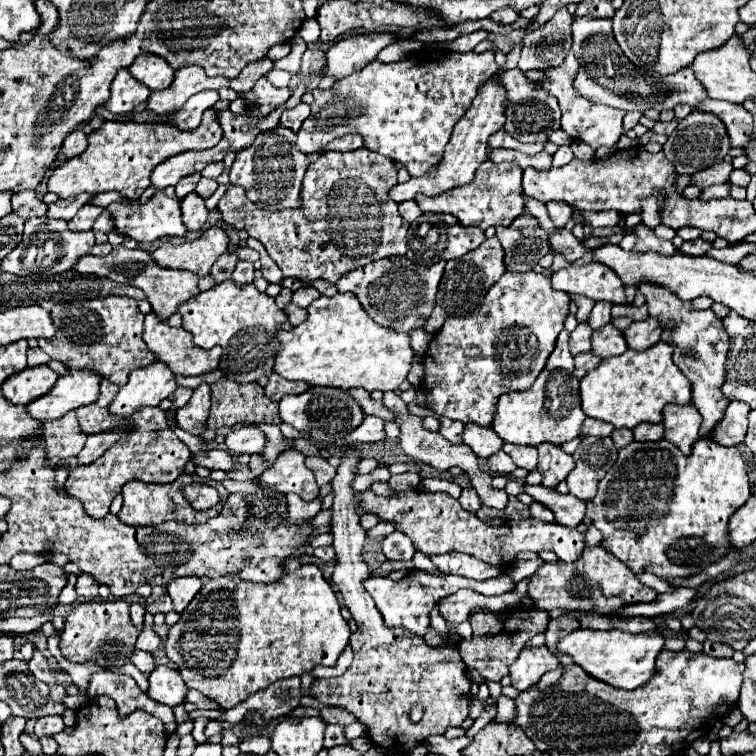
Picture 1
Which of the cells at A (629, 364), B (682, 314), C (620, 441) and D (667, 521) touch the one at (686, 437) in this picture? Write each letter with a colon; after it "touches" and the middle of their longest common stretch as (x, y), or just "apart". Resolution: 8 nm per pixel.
A: touches (671, 403)
B: touches (701, 418)
C: apart
D: touches (678, 447)

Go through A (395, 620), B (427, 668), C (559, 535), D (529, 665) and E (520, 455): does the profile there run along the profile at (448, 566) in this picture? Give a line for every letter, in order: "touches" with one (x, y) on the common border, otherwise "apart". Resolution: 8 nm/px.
A: touches (456, 575)
B: apart
C: touches (470, 555)
D: apart
E: apart

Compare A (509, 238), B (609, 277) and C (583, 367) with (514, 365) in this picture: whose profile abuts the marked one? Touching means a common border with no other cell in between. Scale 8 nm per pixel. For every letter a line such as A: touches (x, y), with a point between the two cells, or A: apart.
A: touches (519, 271)
B: touches (555, 289)
C: apart

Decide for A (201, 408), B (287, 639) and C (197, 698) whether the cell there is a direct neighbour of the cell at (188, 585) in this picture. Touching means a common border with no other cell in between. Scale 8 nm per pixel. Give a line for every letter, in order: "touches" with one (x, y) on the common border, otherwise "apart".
A: apart
B: touches (192, 599)
C: apart

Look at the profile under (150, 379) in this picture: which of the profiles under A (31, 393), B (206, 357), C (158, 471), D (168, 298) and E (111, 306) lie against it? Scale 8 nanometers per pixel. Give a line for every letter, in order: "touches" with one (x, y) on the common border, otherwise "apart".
A: apart
B: touches (167, 366)
C: touches (142, 408)
D: apart
E: touches (135, 369)

